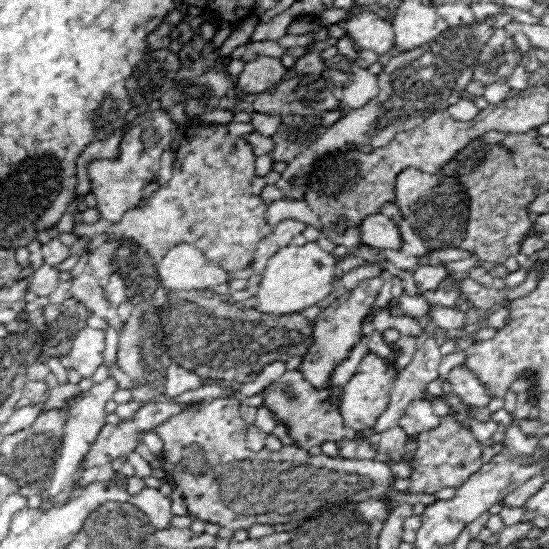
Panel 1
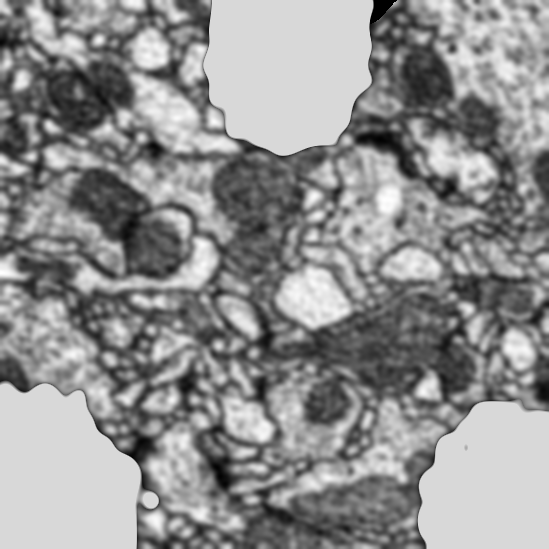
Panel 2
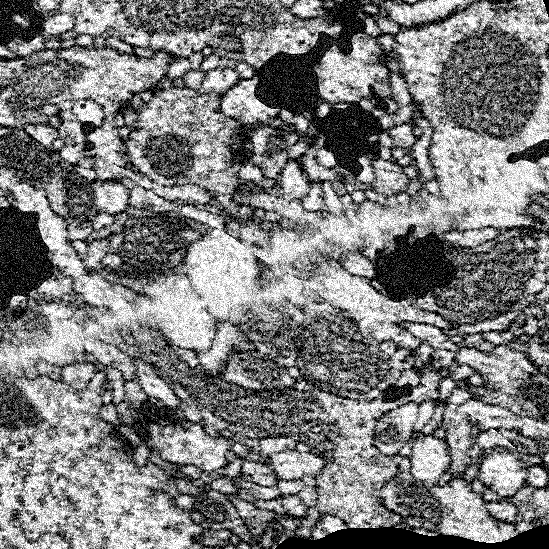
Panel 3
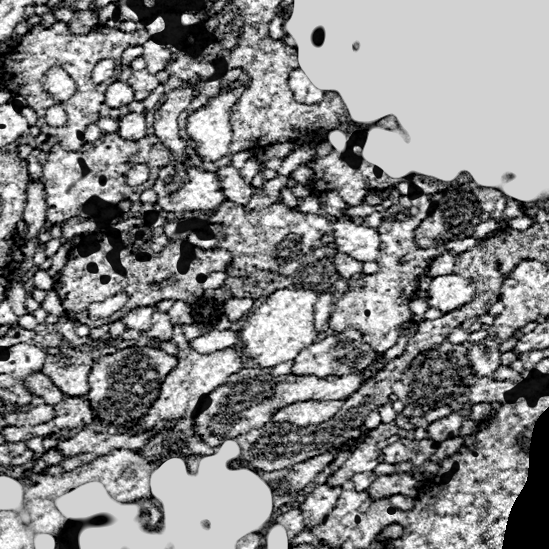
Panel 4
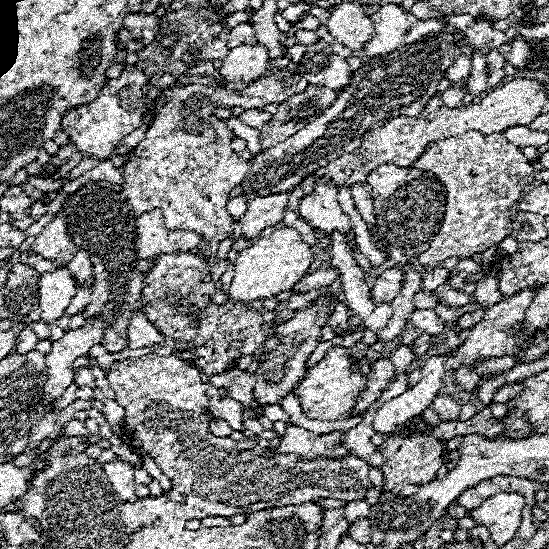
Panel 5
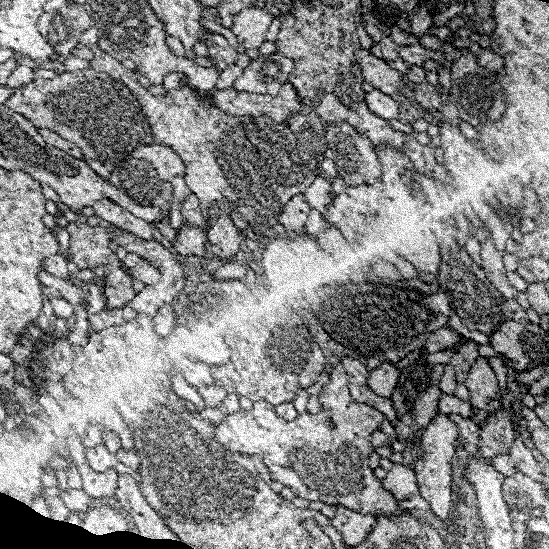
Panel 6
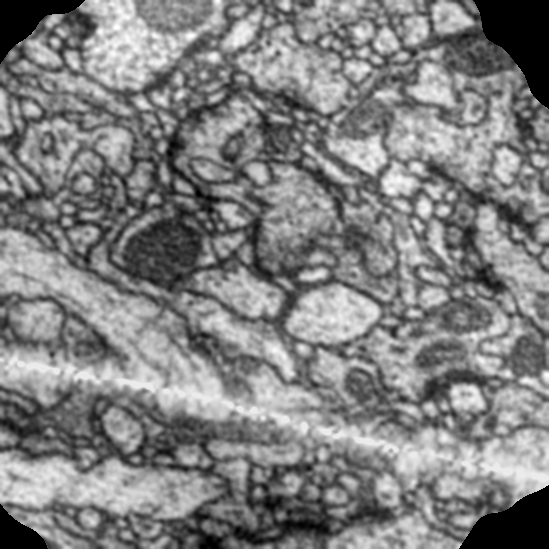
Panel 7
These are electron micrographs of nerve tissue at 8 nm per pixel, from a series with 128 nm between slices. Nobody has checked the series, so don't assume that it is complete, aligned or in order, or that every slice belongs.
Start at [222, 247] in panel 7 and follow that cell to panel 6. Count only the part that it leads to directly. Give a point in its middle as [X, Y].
[169, 285]

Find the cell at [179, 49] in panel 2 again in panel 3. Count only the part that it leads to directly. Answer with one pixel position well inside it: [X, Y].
[457, 436]

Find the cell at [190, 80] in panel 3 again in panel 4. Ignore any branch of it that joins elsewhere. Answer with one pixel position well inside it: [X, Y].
[261, 199]

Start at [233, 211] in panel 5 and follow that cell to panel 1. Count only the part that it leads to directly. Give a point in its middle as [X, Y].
[287, 209]

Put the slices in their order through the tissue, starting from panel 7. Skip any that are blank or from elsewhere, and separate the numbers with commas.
7, 4, 3, 6, 2, 1, 5

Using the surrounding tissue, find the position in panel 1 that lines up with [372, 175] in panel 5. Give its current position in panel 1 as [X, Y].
[398, 178]

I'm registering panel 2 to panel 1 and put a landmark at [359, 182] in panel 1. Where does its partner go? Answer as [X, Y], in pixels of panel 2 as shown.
[230, 205]

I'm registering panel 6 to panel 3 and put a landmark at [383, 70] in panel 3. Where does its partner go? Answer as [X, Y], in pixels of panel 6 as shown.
[29, 331]

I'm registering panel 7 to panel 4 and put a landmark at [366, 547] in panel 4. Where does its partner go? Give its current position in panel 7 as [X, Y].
[209, 521]

